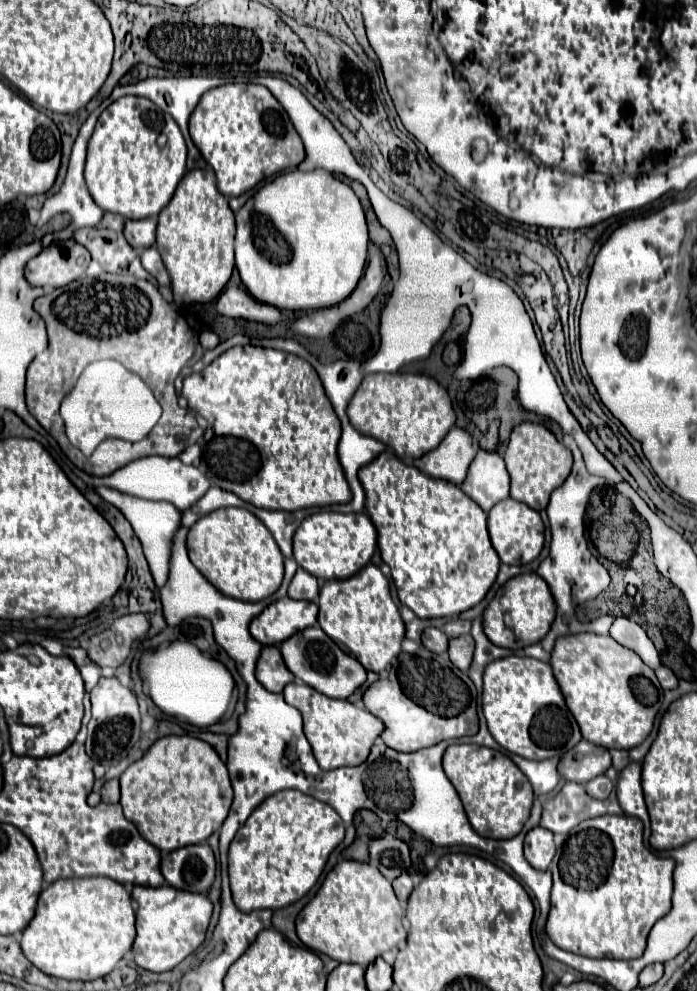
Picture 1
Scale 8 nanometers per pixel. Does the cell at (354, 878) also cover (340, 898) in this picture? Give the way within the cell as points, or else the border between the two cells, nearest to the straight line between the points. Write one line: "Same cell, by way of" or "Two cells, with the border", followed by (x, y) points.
Same cell, by way of (351, 892)

